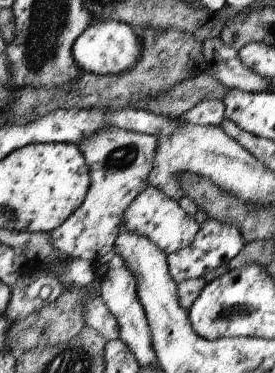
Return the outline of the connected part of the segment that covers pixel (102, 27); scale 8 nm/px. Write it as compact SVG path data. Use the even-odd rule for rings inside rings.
M94 20L74 43L73 55L82 72L98 75L120 75L132 71L141 61L145 45L138 30L118 20Z

